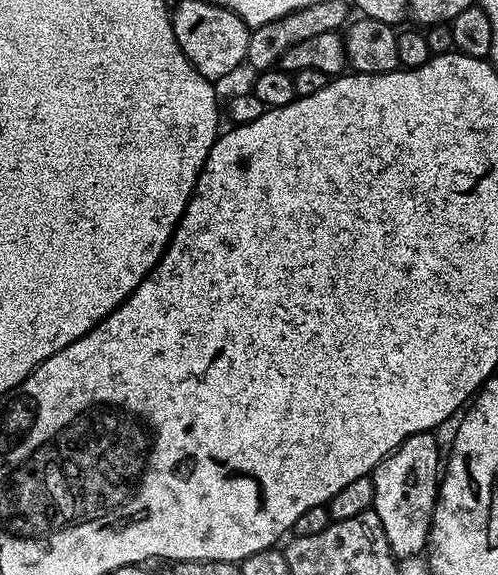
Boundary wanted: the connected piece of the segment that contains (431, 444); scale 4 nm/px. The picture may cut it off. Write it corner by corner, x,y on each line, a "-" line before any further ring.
431,432
413,434
401,447
390,452
371,473
375,503
373,511
381,518
381,526
385,526
385,538
389,538
389,546
396,558
415,556
424,551
427,546
427,536
431,532
431,519
435,513
435,498
439,495
441,479
441,456
439,460
439,444

